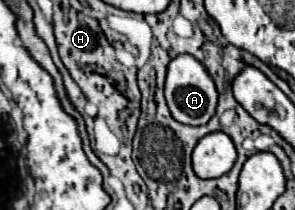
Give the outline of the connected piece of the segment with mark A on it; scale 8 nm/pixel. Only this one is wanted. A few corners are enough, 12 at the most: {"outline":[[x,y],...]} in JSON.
{"outline":[[192,55],[170,61],[164,95],[182,125],[206,125],[218,91]]}

